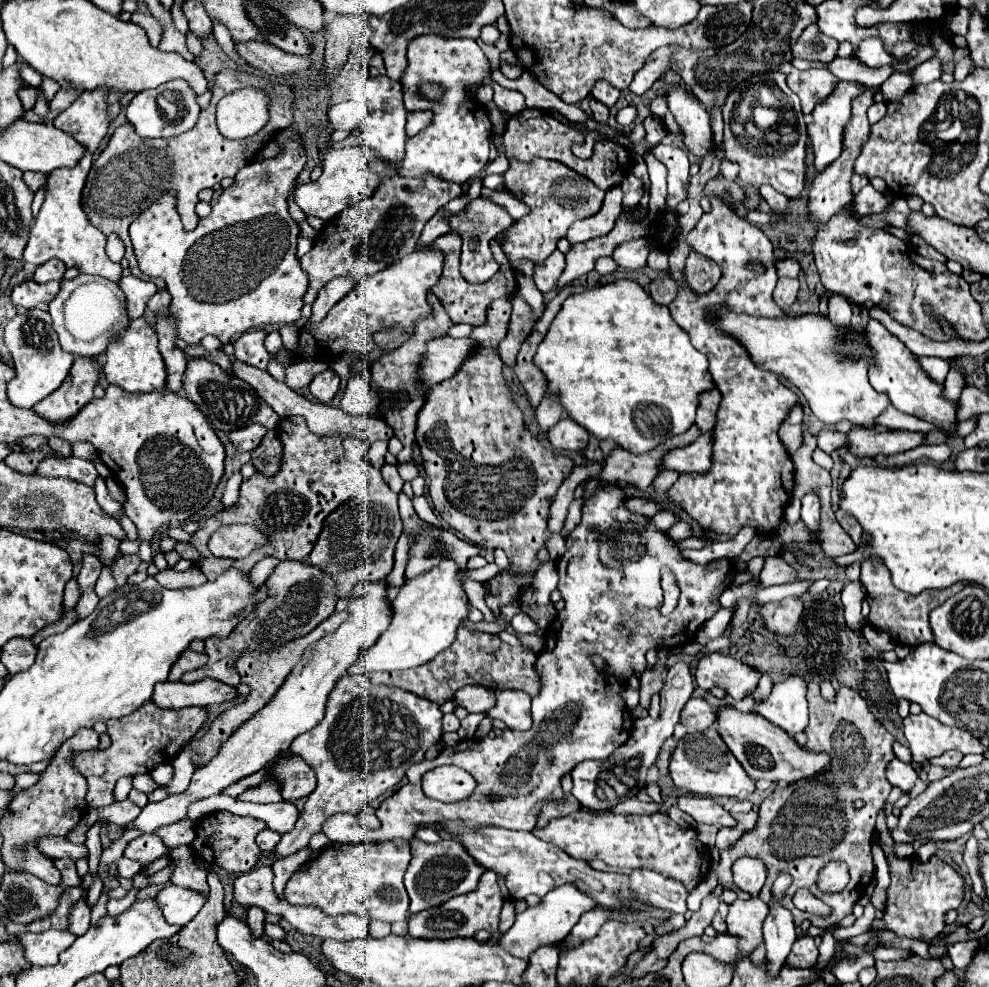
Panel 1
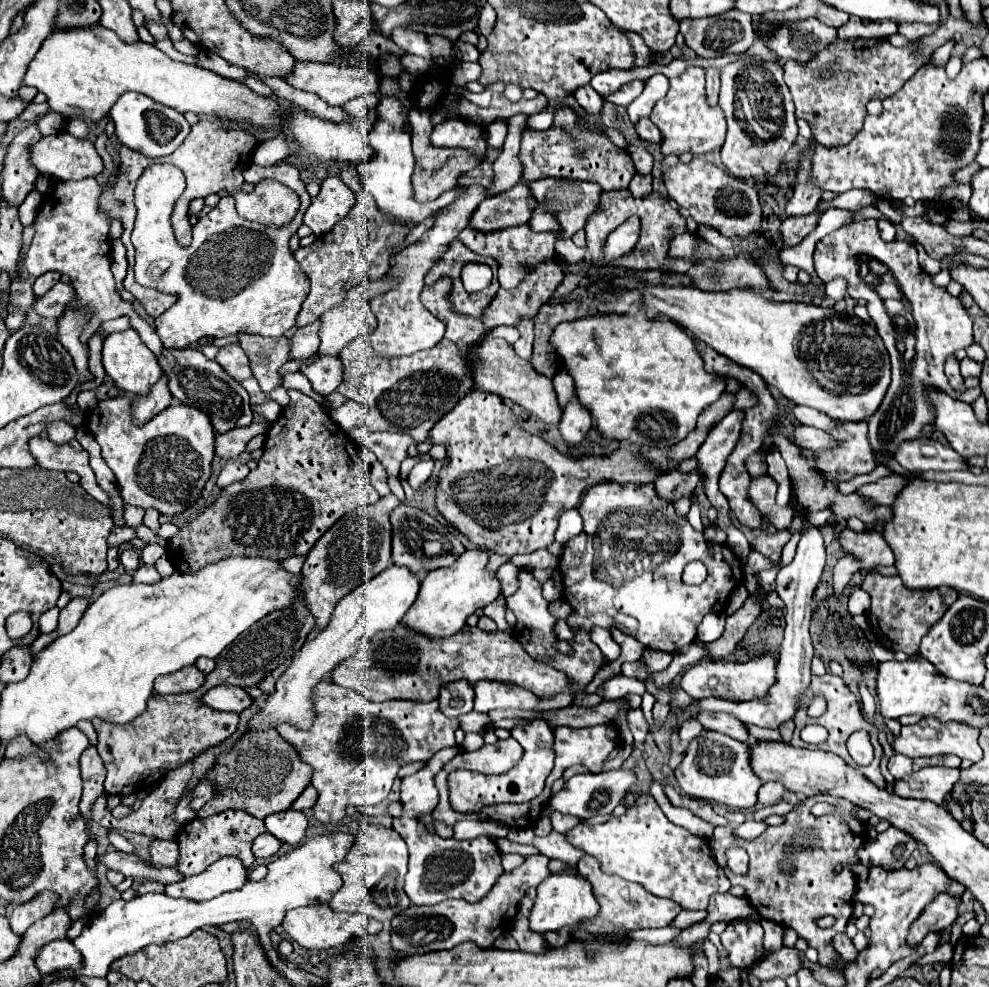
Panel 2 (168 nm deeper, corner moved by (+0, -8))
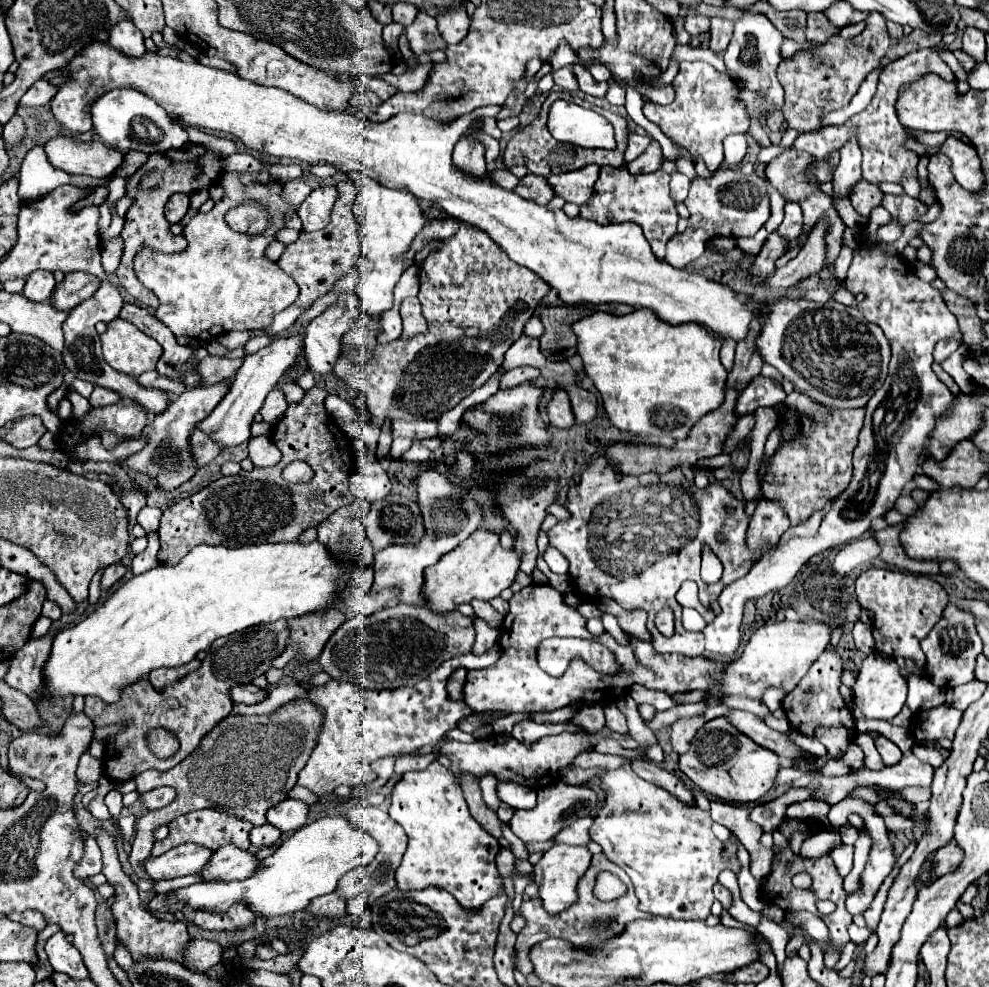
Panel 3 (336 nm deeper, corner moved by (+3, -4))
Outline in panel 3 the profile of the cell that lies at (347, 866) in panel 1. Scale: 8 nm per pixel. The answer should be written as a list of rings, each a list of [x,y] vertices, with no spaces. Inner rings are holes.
[[[359,804],[359,806],[355,806],[353,810],[349,810],[347,816],[349,816],[349,820],[351,820],[355,826],[367,828],[367,830],[377,838],[377,842],[381,844],[381,850],[379,850],[379,854],[375,856],[375,860],[373,860],[371,864],[347,872],[347,874],[339,880],[339,892],[341,892],[341,896],[343,896],[345,900],[351,900],[351,898],[359,896],[361,892],[367,892],[367,894],[371,896],[371,900],[377,900],[377,898],[381,898],[383,894],[387,894],[387,892],[391,892],[393,888],[397,888],[397,884],[395,884],[395,870],[397,870],[397,866],[401,864],[401,858],[403,858],[405,848],[407,848],[407,834],[405,834],[405,830],[403,830],[395,820],[391,820],[391,816],[389,816],[387,812],[383,812],[383,810],[375,808],[375,806]]]

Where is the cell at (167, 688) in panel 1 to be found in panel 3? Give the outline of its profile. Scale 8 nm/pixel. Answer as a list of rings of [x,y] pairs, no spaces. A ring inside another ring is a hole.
[[[241,684],[231,688],[231,700],[233,702],[243,702],[243,704],[257,704],[267,698],[267,690],[257,688],[255,684]]]

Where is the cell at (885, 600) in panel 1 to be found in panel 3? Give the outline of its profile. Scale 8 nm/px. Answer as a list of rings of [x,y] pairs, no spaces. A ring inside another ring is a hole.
[[[869,568],[865,570],[857,582],[855,582],[855,594],[859,598],[859,604],[863,608],[869,608],[875,618],[873,618],[873,638],[875,638],[875,650],[881,654],[887,654],[891,658],[909,658],[917,664],[919,670],[923,670],[925,666],[925,656],[923,650],[919,646],[919,642],[929,634],[929,630],[941,620],[943,608],[947,606],[947,592],[943,590],[943,586],[931,578],[925,576],[915,576],[915,574],[907,574],[907,572],[899,572],[899,570],[883,570],[883,568]]]

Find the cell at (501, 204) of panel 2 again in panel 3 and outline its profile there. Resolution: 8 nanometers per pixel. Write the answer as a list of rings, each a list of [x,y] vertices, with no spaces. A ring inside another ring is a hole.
[[[527,174],[525,178],[521,178],[515,192],[537,204],[547,204],[555,196],[555,192],[551,192],[551,186],[547,186],[547,180],[543,176],[535,176],[535,174]]]

